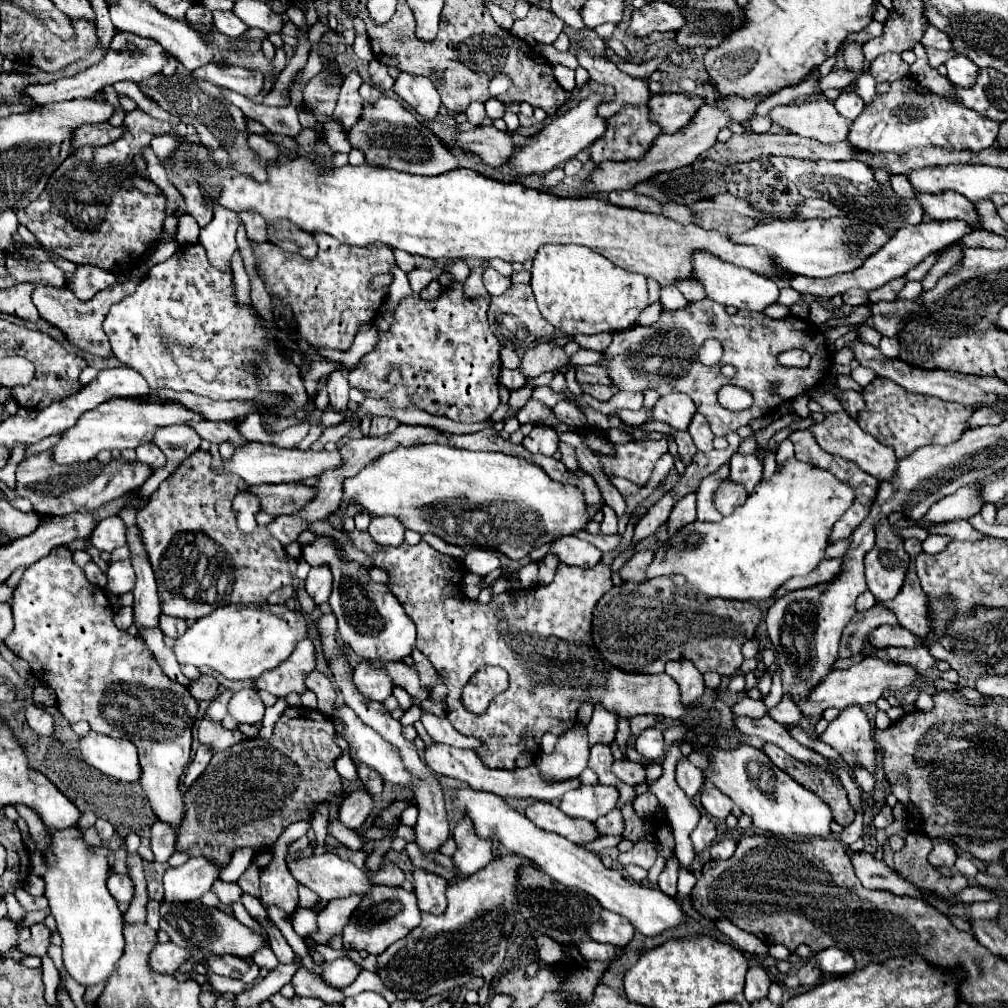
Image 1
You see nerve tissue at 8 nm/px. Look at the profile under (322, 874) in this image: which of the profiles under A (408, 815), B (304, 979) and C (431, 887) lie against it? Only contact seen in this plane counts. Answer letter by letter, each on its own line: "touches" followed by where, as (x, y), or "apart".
A: apart
B: apart
C: apart

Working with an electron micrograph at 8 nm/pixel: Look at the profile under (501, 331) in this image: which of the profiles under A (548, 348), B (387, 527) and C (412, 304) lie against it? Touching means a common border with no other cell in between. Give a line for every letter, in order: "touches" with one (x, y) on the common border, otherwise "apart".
A: touches (535, 345)
B: apart
C: touches (489, 325)

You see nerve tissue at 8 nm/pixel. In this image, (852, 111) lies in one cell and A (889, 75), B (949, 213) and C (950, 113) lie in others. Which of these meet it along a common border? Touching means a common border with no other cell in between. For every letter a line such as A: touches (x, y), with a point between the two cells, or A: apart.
A: apart
B: apart
C: touches (861, 113)

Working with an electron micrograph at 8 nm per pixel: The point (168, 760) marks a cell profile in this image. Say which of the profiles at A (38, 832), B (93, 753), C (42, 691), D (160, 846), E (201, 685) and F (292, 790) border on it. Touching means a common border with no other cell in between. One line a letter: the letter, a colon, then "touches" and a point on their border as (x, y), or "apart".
A: apart
B: touches (130, 741)
C: touches (52, 689)
D: touches (167, 822)
E: touches (192, 694)
F: touches (183, 807)

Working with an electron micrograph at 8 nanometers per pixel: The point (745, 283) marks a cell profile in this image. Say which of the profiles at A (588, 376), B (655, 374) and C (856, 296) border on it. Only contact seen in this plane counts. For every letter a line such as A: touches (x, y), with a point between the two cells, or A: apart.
A: apart
B: touches (750, 311)
C: apart

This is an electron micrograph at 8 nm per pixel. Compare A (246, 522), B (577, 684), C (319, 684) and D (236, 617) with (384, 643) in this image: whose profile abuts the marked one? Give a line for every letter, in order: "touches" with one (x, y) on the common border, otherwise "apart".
A: apart
B: touches (404, 611)
C: apart
D: apart

